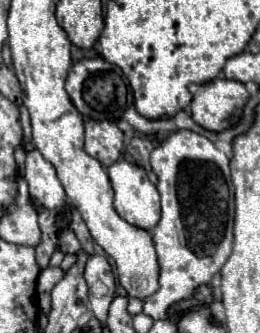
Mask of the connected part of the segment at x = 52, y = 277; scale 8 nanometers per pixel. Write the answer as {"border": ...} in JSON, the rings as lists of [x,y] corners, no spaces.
{"border":[[[50,266],[50,268],[42,270],[42,274],[38,278],[38,292],[50,292],[62,278],[64,278],[64,270],[60,266],[56,266],[56,268]]]}

